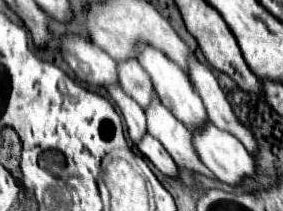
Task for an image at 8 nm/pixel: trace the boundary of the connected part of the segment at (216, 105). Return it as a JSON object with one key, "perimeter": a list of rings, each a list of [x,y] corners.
{"perimeter":[[[194,58],[194,60],[190,60],[190,78],[194,82],[194,90],[200,94],[202,102],[208,110],[210,122],[214,126],[218,126],[220,130],[234,134],[244,144],[244,148],[252,156],[256,156],[258,154],[258,142],[256,142],[254,134],[236,118],[230,102],[226,100],[224,92],[220,90],[218,80],[210,72],[210,68]]]}

